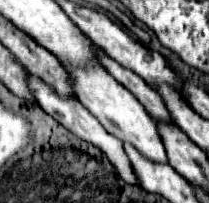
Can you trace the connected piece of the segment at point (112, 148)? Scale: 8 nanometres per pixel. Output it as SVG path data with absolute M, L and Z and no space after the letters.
M30 76L28 84L30 84L30 88L32 88L32 92L34 92L34 96L36 96L36 100L38 100L38 104L40 104L40 108L42 108L44 112L48 112L54 120L58 120L66 130L70 130L70 132L72 132L74 136L78 136L80 140L84 140L84 142L88 142L88 144L94 144L98 150L102 150L102 154L112 162L112 166L118 170L118 176L120 176L122 180L126 180L126 184L140 186L140 180L136 178L136 174L134 174L134 170L132 170L132 164L130 164L130 160L128 160L128 156L126 156L126 152L124 152L124 148L122 148L122 142L120 142L118 138L110 136L108 132L104 132L102 124L98 124L98 120L96 120L76 98L60 98L60 96L56 96L56 94L52 92L52 88L46 86L46 84L44 84L40 78L36 78L36 76Z

